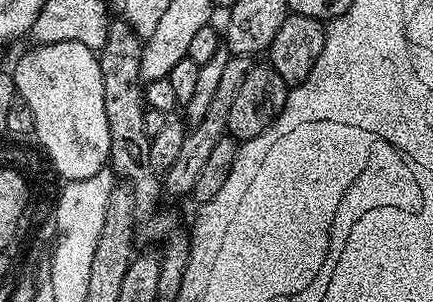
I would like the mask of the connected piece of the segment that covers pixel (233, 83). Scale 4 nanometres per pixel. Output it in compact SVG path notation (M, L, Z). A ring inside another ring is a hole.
M234 55L227 61L227 65L223 69L219 80L219 86L215 88L215 97L211 101L211 106L207 109L207 114L203 116L203 121L192 124L186 130L185 140L176 161L171 164L171 169L163 172L163 191L166 196L192 196L195 189L195 181L199 181L199 177L203 173L203 168L205 168L205 164L209 160L215 144L228 132L228 118L231 105L234 104L236 94L243 86L244 78L247 77L250 66L251 59L247 55Z

